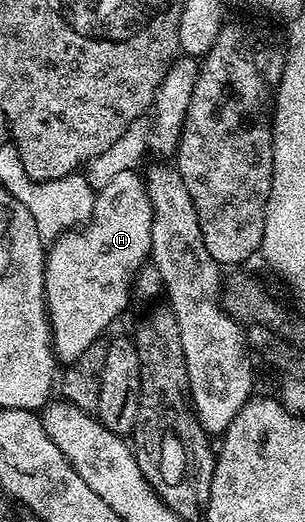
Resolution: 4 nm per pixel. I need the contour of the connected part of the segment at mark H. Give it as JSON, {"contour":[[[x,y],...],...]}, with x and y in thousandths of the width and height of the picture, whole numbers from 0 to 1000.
{"contour":[[[433,326],[377,335],[370,349],[315,366],[305,410],[282,429],[207,446],[151,477],[154,611],[167,617],[167,655],[180,661],[180,686],[197,699],[223,701],[262,686],[433,580],[443,529],[485,504],[502,456],[502,395],[489,387],[479,343],[456,333]]]}

